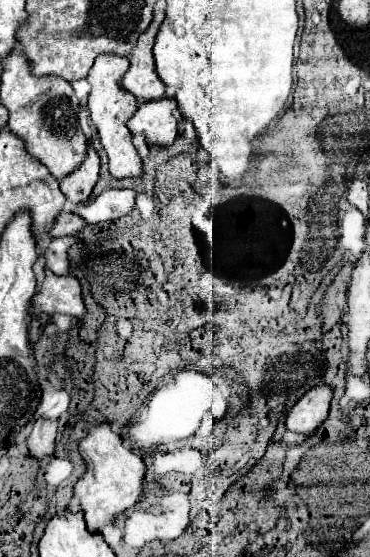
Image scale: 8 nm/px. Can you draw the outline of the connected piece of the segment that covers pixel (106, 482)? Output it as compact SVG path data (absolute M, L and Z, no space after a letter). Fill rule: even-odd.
M108 421L96 423L88 429L86 437L78 441L78 453L86 465L86 471L76 481L74 495L82 507L90 531L100 531L106 521L112 521L114 515L124 513L142 497L142 479L146 465L142 457L134 455L134 451L124 445L122 437L112 431Z

